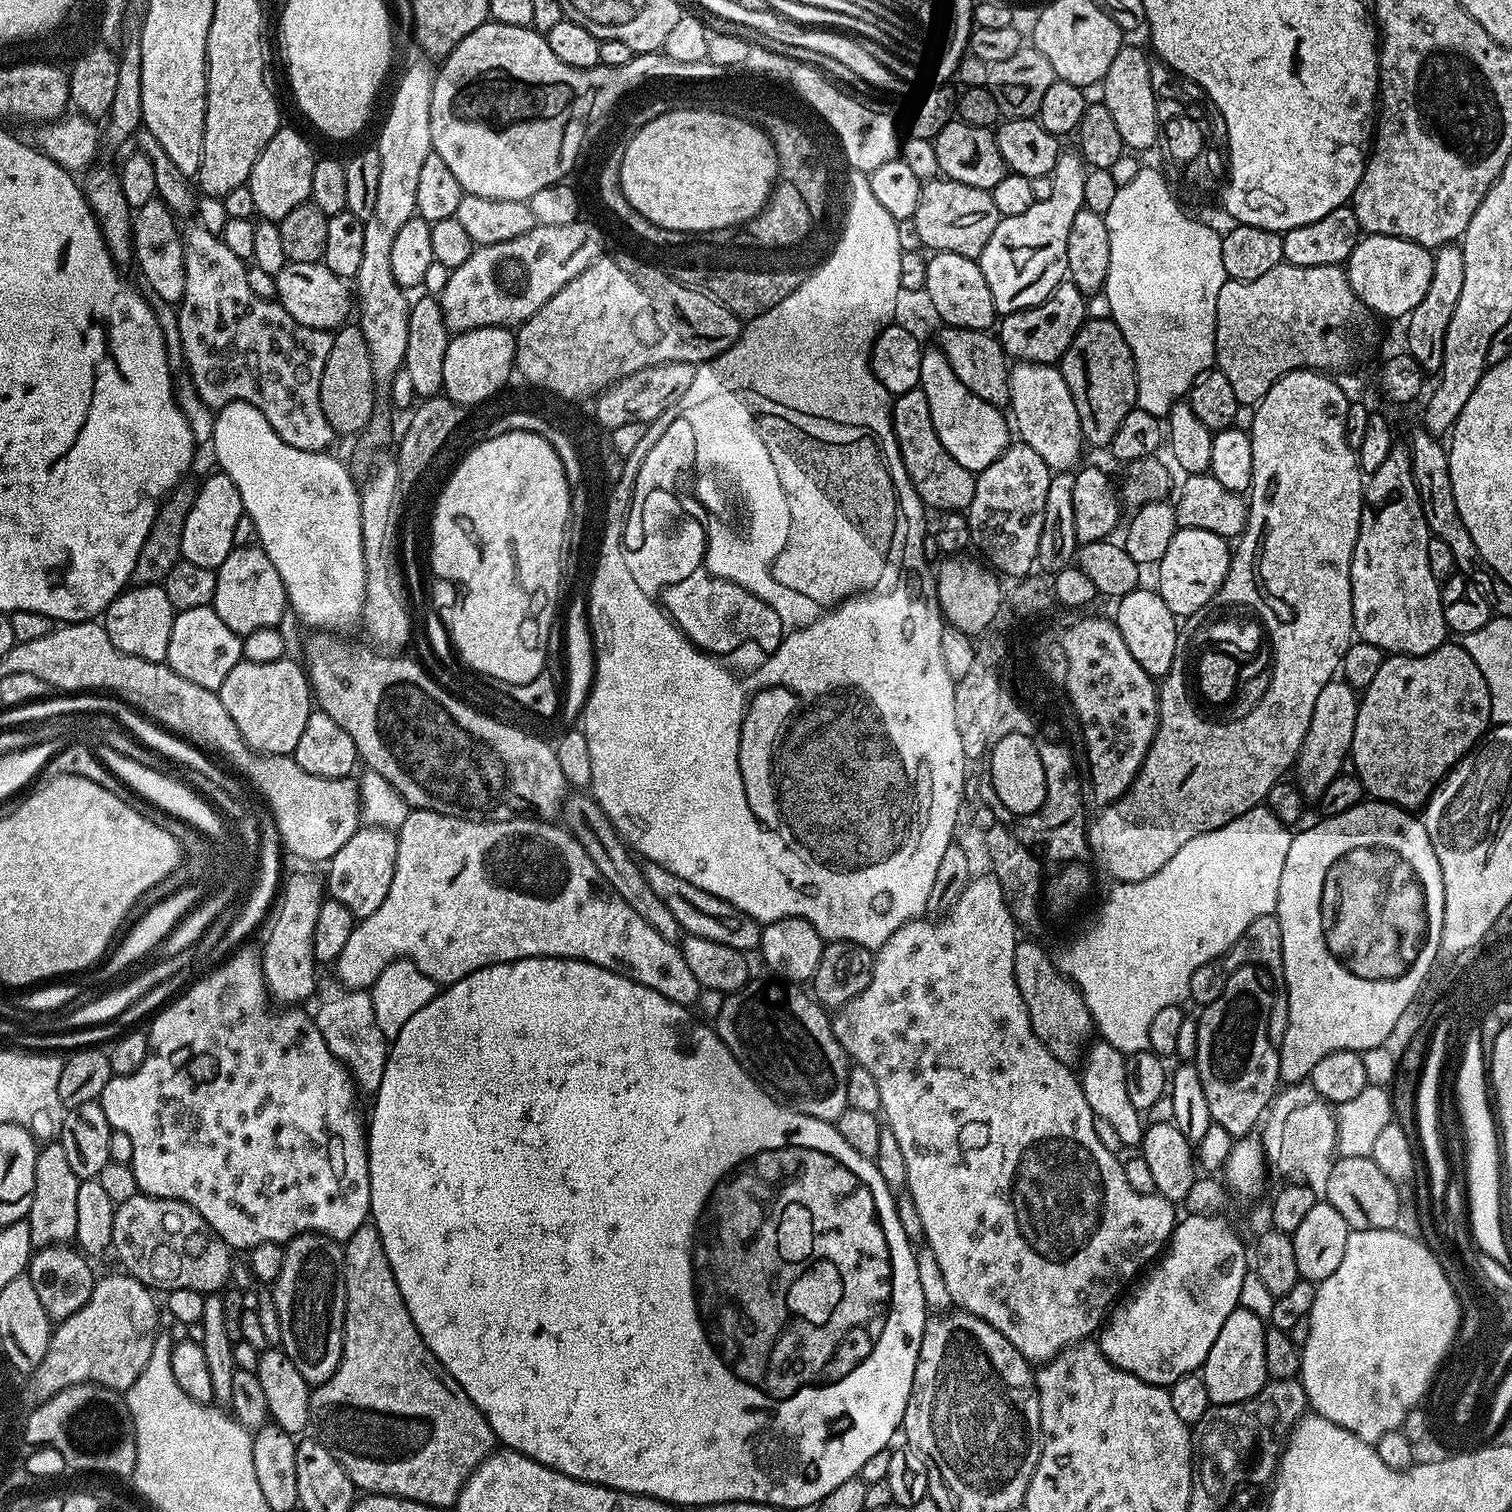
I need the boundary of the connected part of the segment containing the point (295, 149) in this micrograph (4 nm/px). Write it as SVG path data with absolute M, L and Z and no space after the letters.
M282 126L266 142L266 150L258 154L258 162L254 162L254 170L250 170L247 185L254 197L256 216L265 221L278 222L294 210L294 206L307 204L310 200L310 181L314 175L314 166L318 159L317 153L312 153L308 140L300 132L288 126Z

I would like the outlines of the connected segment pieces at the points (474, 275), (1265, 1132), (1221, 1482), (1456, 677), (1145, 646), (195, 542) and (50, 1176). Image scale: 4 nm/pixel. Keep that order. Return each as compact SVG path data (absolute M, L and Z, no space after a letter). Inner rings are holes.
M583 219L566 226L537 224L510 242L473 247L470 258L452 269L450 282L438 298L449 333L459 334L475 328L515 329L529 320L562 286L578 278L592 263L605 255L600 236L582 238Z
M1309 1083L1287 1085L1273 1097L1260 1128L1265 1159L1289 1183L1305 1184L1321 1193L1329 1180L1330 1170L1336 1161L1336 1119L1331 1105L1313 1090Z
M1296 1378L1269 1379L1254 1398L1237 1404L1212 1404L1194 1426L1200 1436L1200 1452L1212 1456L1212 1460L1204 1460L1204 1472L1200 1472L1200 1480L1208 1484L1208 1492L1212 1492L1212 1488L1232 1488L1232 1484L1244 1484L1244 1480L1253 1486L1267 1485L1276 1475L1280 1453L1293 1426L1307 1408L1304 1385ZM1240 1460L1248 1460L1248 1464L1244 1464L1244 1480L1240 1480Z
M1445 642L1442 647L1438 650L1434 650L1430 654L1426 654L1425 656L1402 656L1399 654L1392 654L1385 659L1384 663L1381 664L1380 669L1378 670L1378 674L1374 674L1374 678L1372 681L1368 683L1368 687L1363 689L1362 699L1359 701L1358 707L1356 709L1356 725L1354 726L1354 730L1352 731L1352 747L1350 749L1350 760L1356 763L1356 769L1354 769L1355 775L1358 777L1360 783L1362 784L1365 780L1368 780L1367 784L1372 784L1372 788L1376 788L1376 793L1380 792L1377 798L1377 801L1384 802L1387 796L1396 796L1396 804L1400 800L1419 800L1420 803L1424 804L1422 799L1420 799L1420 792L1424 792L1424 788L1429 788L1428 784L1431 784L1434 788L1437 787L1437 784L1432 780L1432 776L1438 777L1439 781L1443 781L1445 775L1440 773L1440 768L1444 768L1444 764L1452 764L1452 756L1456 756L1456 752L1459 752L1464 756L1464 753L1461 752L1460 748L1464 750L1464 744L1468 744L1468 740L1473 740L1472 736L1475 736L1476 739L1480 740L1480 737L1477 736L1476 732L1479 732L1483 737L1485 732L1480 729L1480 724L1484 725L1486 728L1489 727L1490 722L1488 722L1484 718L1484 712L1491 715L1492 714L1492 695L1488 692L1488 683L1486 682L1486 678L1482 674L1482 670L1477 664L1474 662L1474 658L1470 658L1470 654L1463 648L1459 643L1452 644L1453 642Z
M1147 586L1136 588L1130 594L1119 597L1114 615L1114 623L1122 634L1130 654L1153 678L1163 678L1168 675L1173 667L1176 656L1176 624L1178 618L1166 606L1166 602L1159 594L1159 591L1152 592ZM1173 659L1173 660L1172 660Z
M215 474L205 484L197 487L193 508L186 516L185 530L182 533L181 557L194 566L206 566L213 570L231 554L234 542L234 526L238 526L238 518L244 515L242 498L238 494L238 486L230 482L223 474Z
M48 1142L36 1154L36 1185L32 1191L32 1205L26 1217L30 1226L30 1238L37 1249L48 1245L67 1245L75 1241L78 1226L76 1191L80 1180L70 1170L66 1154L59 1142Z

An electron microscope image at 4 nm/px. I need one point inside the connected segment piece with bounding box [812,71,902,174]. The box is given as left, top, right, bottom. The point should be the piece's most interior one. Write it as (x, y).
(867, 138)

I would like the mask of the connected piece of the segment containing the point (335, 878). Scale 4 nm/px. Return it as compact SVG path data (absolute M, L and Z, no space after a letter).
M361 826L356 829L356 833L354 833L350 838L350 842L346 842L346 846L342 846L342 850L338 850L338 854L334 854L331 860L327 861L327 895L333 900L342 902L342 906L346 906L346 910L350 910L353 914L353 917L363 918L369 916L370 914L374 914L374 910L378 910L378 906L382 906L382 902L390 890L390 882L394 878L395 865L396 836L393 835L393 833L387 828Z

